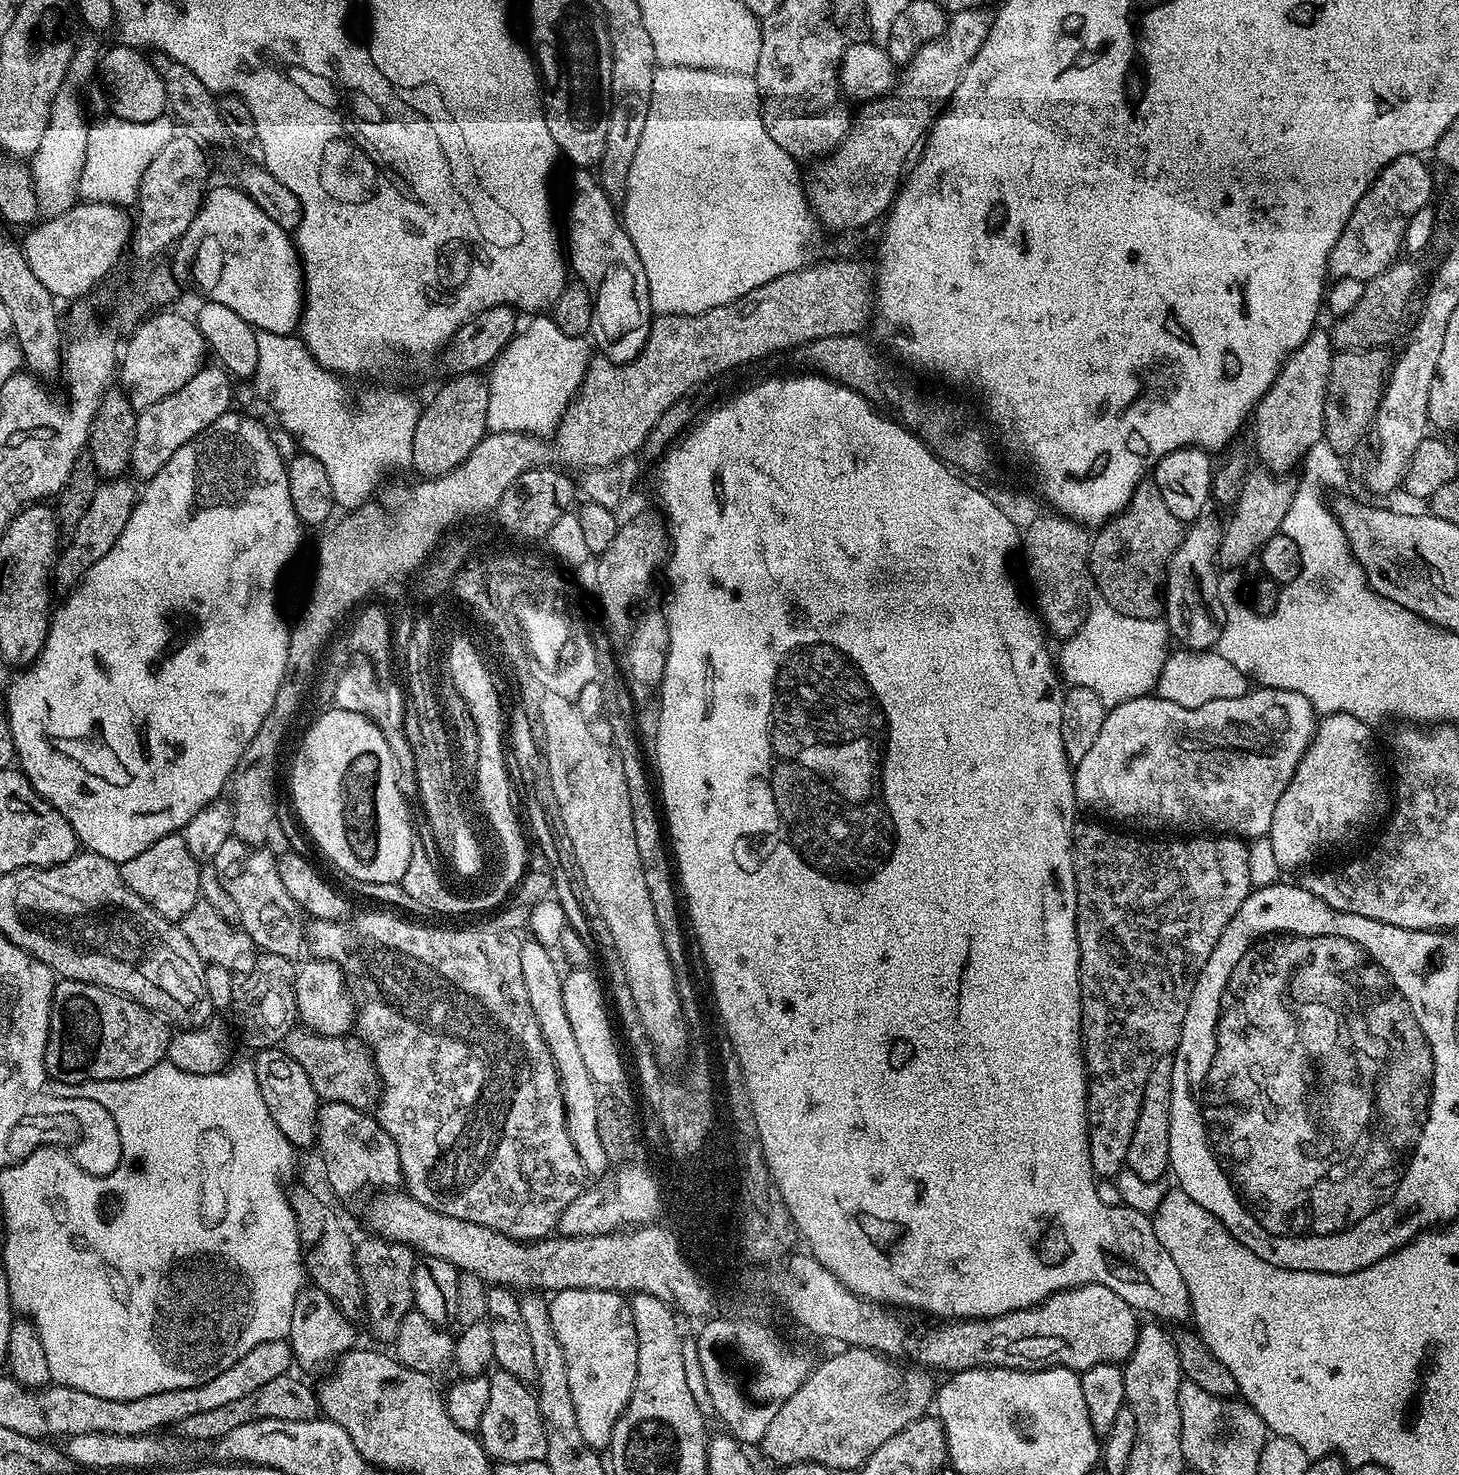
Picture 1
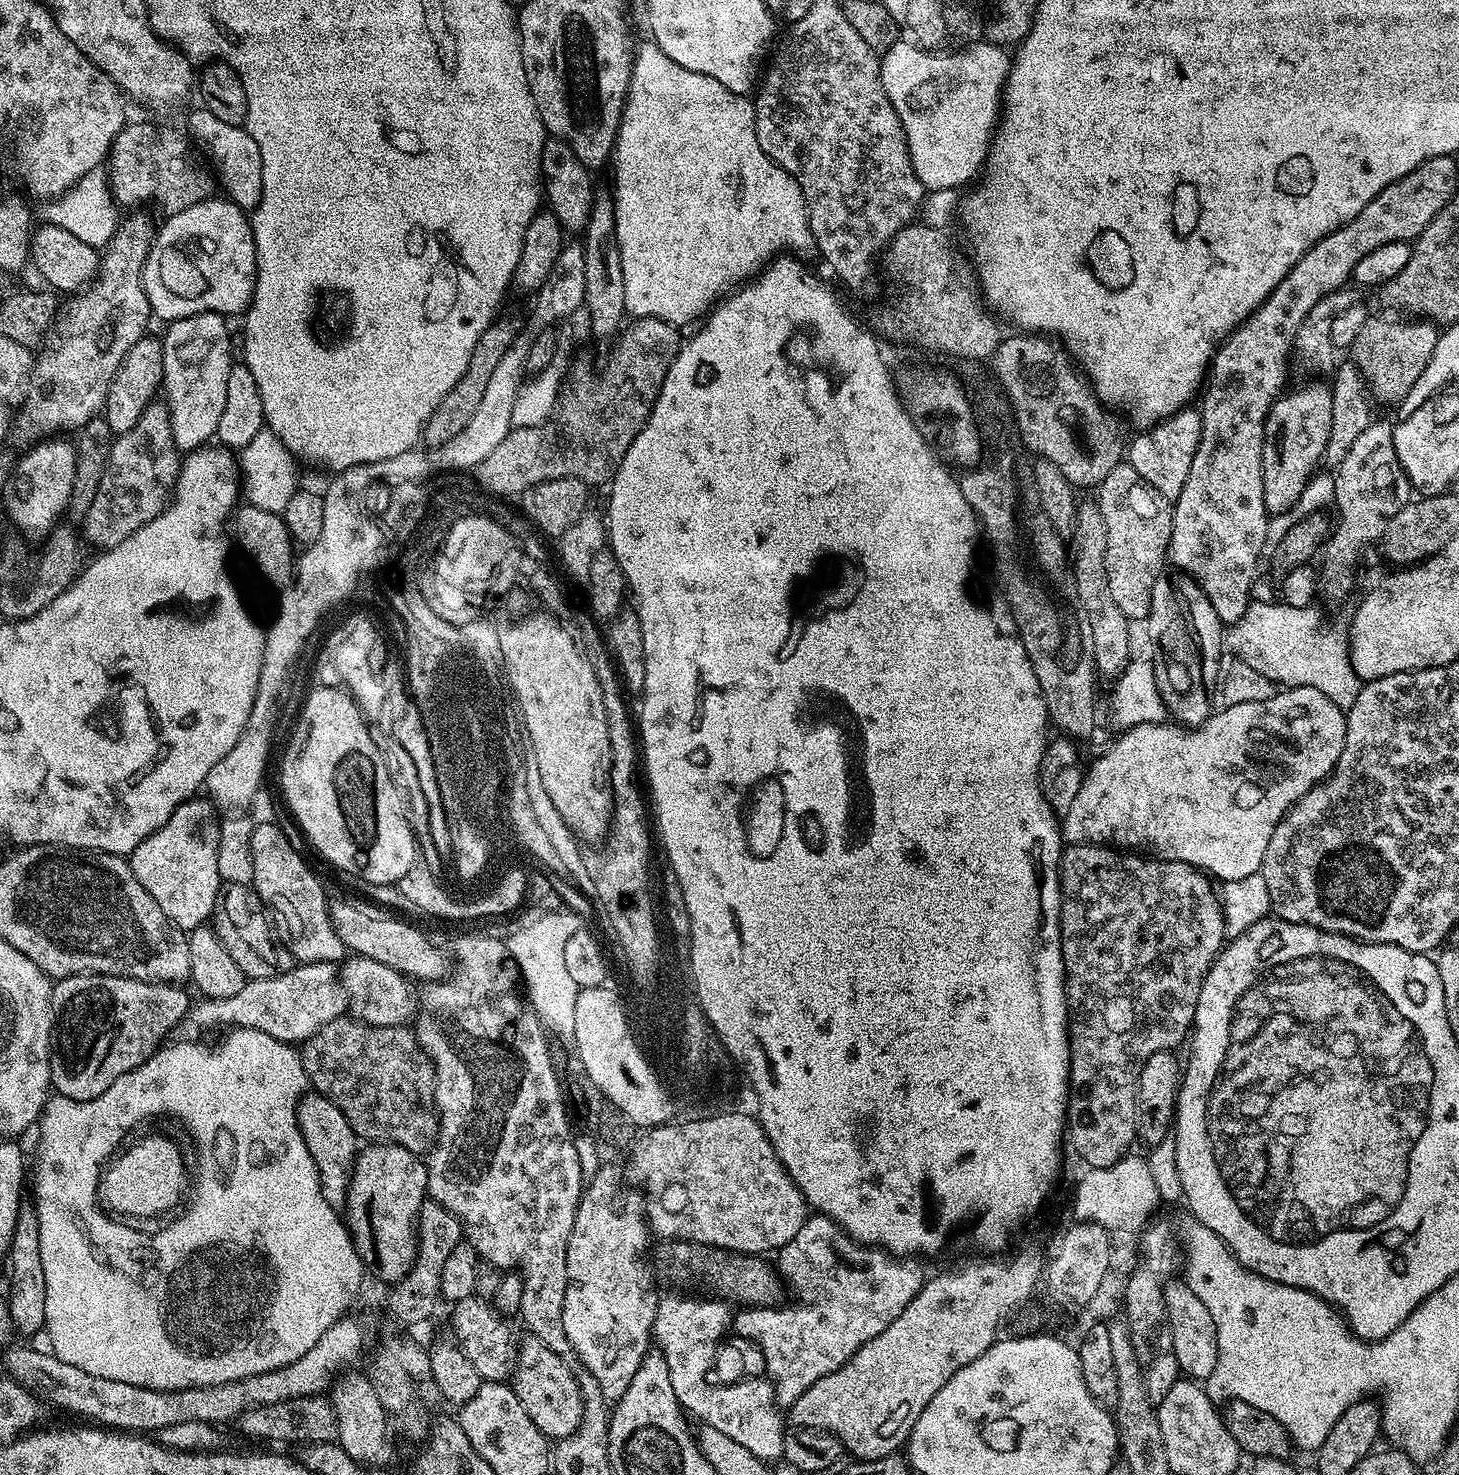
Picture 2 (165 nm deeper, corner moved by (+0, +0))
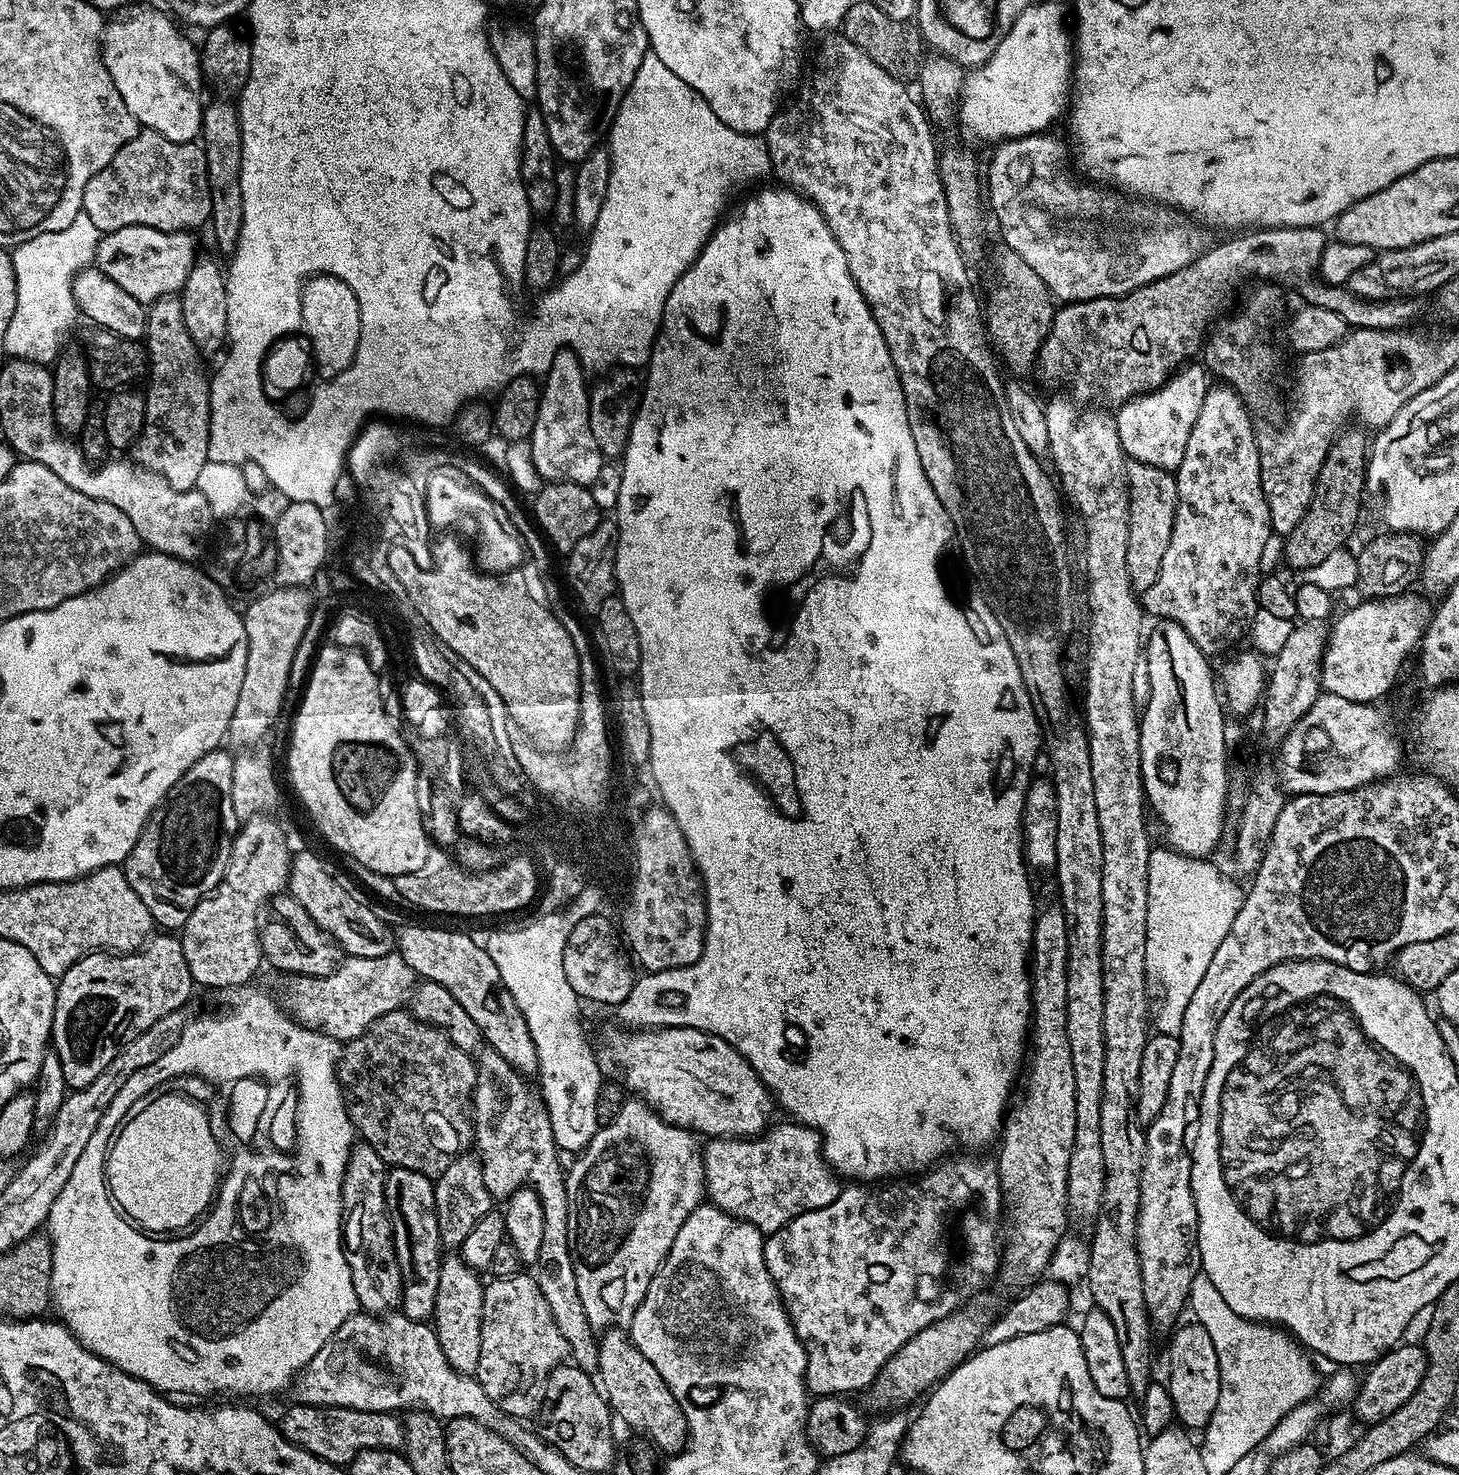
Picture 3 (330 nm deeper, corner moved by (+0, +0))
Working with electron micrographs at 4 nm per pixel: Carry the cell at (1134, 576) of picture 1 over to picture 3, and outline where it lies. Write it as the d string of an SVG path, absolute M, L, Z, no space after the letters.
M1128 460L1126 463L1126 478L1128 479L1128 549L1126 550L1126 570L1130 574L1130 582L1137 593L1143 594L1158 582L1158 574L1162 570L1162 558L1166 555L1166 546L1170 546L1170 534L1174 530L1176 517L1175 475L1158 466L1146 466L1146 462Z

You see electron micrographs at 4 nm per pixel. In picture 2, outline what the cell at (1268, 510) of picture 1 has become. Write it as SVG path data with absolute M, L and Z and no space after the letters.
M1304 384L1301 388L1285 391L1272 403L1264 423L1264 445L1262 446L1262 492L1266 498L1266 510L1270 514L1289 512L1300 503L1300 496L1306 486L1317 475L1321 467L1324 451L1330 442L1332 425L1332 390L1325 384Z

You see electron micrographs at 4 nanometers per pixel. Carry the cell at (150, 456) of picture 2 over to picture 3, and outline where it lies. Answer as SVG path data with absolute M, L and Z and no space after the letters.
M179 295L164 296L147 309L146 329L146 381L148 392L144 396L144 428L130 449L131 459L141 468L163 476L174 490L193 491L198 482L202 466L208 462L210 446L210 383L209 373L200 366L201 355L196 343L186 330L186 320L182 314Z

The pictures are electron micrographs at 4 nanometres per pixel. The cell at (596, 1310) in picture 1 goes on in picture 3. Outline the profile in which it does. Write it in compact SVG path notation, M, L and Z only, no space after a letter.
M639 1098L625 1099L624 1105L618 1110L618 1114L608 1123L601 1123L596 1129L594 1138L583 1152L575 1157L576 1160L566 1172L566 1183L568 1186L568 1218L570 1228L574 1235L571 1237L572 1245L572 1265L576 1271L576 1282L578 1284L578 1294L582 1298L582 1306L586 1306L586 1314L593 1322L604 1323L604 1326L624 1326L629 1323L634 1314L634 1310L642 1302L654 1274L662 1266L666 1254L670 1254L670 1246L674 1245L674 1240L678 1235L682 1224L691 1212L702 1204L706 1196L704 1186L704 1157L702 1155L702 1144L693 1133L687 1128L679 1128L673 1124L668 1124L651 1111L647 1104Z

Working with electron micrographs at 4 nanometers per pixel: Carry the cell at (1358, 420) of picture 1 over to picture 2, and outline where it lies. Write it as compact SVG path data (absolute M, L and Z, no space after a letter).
M1369 315L1366 326L1362 326L1362 334L1358 334L1352 344L1350 360L1363 374L1369 393L1372 391L1384 404L1399 405L1410 394L1414 382L1422 378L1434 354L1434 346L1438 346L1441 329L1423 318L1388 316Z

